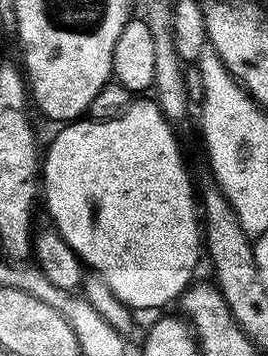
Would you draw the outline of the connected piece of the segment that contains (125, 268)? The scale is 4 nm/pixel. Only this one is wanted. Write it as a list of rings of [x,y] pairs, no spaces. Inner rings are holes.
[[[148,99],[132,100],[131,105],[117,119],[108,121],[92,121],[90,119],[76,119],[64,124],[63,129],[51,141],[51,146],[46,146],[45,156],[41,161],[41,193],[47,196],[47,209],[51,212],[50,224],[55,225],[61,231],[65,243],[73,247],[73,251],[78,255],[80,261],[88,270],[94,271],[109,283],[113,295],[121,299],[125,304],[131,306],[132,310],[139,309],[159,309],[162,305],[178,302],[183,296],[188,285],[192,284],[196,276],[195,268],[201,261],[201,217],[197,212],[197,193],[191,190],[191,177],[187,174],[187,169],[183,166],[183,157],[179,154],[179,141],[175,138],[172,122],[167,117],[154,100]]]

